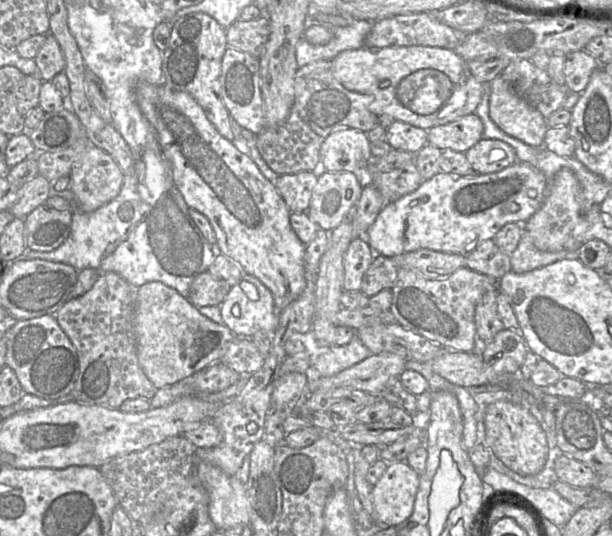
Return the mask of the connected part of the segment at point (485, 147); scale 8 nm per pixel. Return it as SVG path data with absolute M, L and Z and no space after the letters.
M481 139L465 155L477 174L498 172L517 161L514 149L497 139Z

